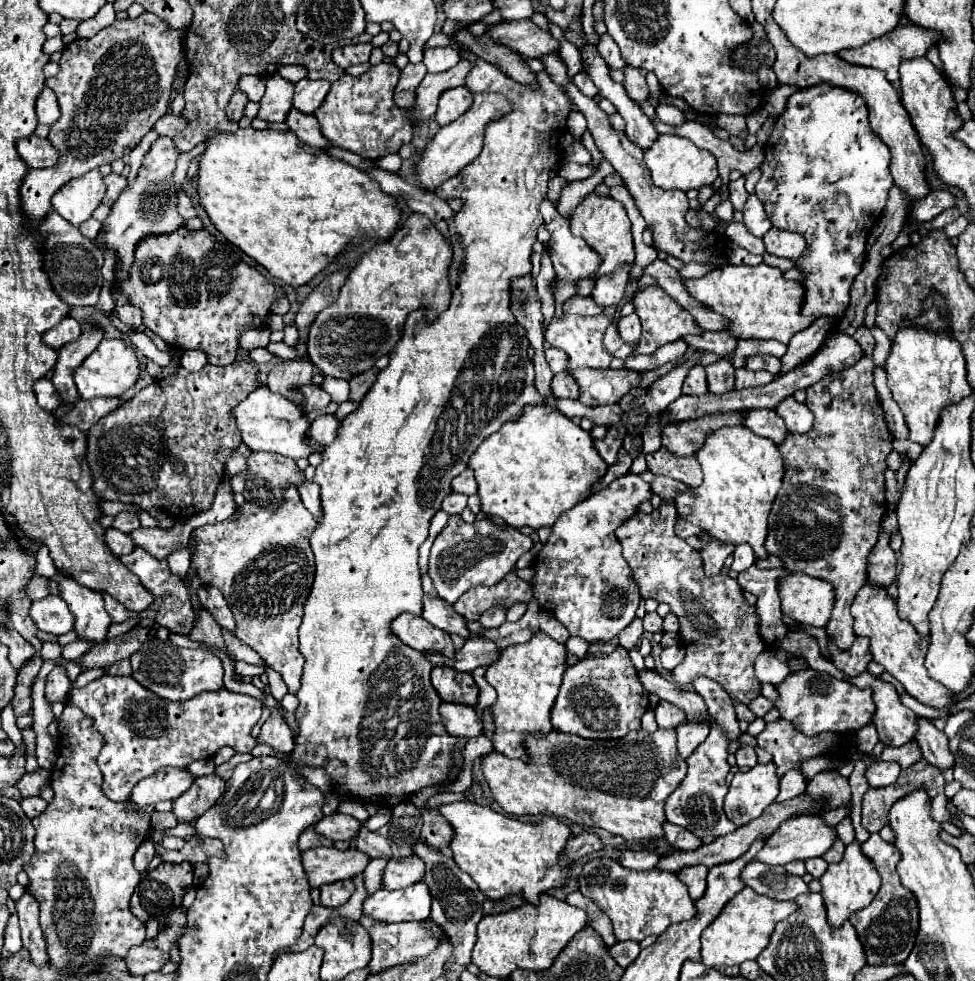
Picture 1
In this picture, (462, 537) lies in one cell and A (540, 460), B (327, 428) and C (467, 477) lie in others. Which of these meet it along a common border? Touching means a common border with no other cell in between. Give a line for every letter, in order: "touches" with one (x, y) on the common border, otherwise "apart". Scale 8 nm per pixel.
A: touches (512, 526)
B: apart
C: apart

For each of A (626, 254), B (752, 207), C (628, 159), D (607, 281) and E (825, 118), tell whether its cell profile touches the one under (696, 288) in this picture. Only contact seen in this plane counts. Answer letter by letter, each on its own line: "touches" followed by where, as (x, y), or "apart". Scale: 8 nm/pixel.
A: apart
B: apart
C: touches (721, 266)
D: apart
E: touches (803, 303)

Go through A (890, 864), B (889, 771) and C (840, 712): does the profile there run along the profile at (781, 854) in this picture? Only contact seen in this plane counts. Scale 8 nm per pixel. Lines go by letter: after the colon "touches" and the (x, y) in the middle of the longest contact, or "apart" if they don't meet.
A: apart
B: apart
C: apart

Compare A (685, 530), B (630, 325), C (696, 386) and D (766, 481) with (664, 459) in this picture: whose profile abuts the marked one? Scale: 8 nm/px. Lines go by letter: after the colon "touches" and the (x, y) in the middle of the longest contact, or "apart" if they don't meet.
A: apart
B: apart
C: apart
D: touches (701, 470)

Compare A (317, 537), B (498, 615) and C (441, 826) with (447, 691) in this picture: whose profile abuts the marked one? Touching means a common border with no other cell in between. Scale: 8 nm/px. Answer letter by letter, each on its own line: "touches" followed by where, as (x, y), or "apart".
A: touches (434, 686)
B: apart
C: apart

